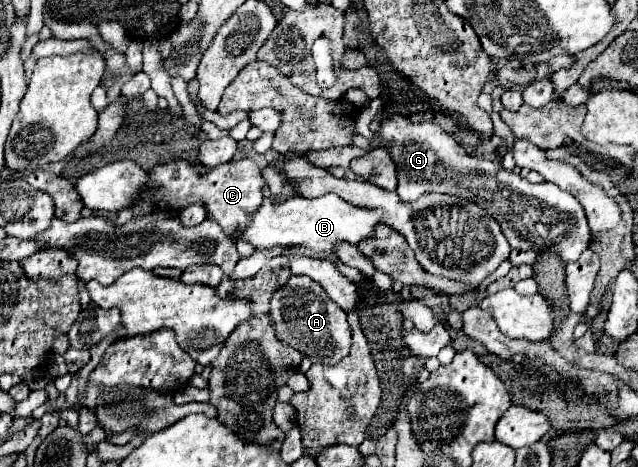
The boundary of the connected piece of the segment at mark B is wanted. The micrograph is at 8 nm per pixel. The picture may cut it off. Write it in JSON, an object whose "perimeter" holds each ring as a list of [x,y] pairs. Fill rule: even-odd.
{"perimeter":[[[325,194],[321,198],[303,198],[291,196],[287,200],[279,200],[275,196],[263,198],[257,212],[251,216],[249,224],[235,232],[235,238],[249,242],[255,250],[267,250],[273,246],[281,248],[309,248],[313,252],[333,254],[341,244],[361,244],[375,232],[375,226],[381,224],[383,210],[367,210],[353,206],[339,198],[337,194]]]}

